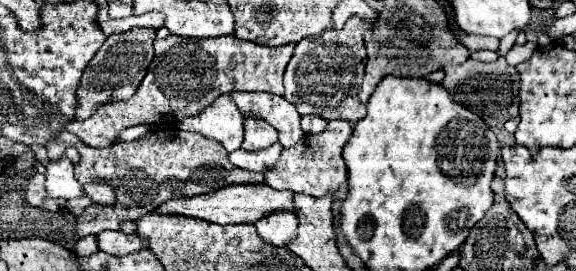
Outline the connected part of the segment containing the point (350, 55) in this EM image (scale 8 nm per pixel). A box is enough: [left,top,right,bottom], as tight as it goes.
[285,16,371,124]

